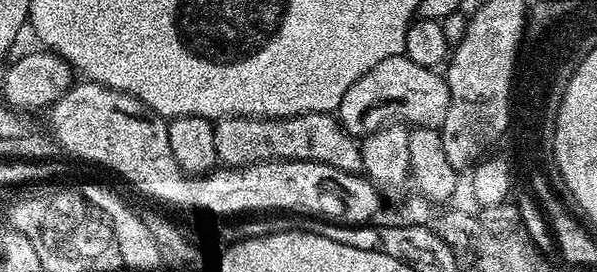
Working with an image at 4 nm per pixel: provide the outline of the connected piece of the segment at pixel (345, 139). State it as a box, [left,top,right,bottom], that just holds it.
[213,113,363,173]

